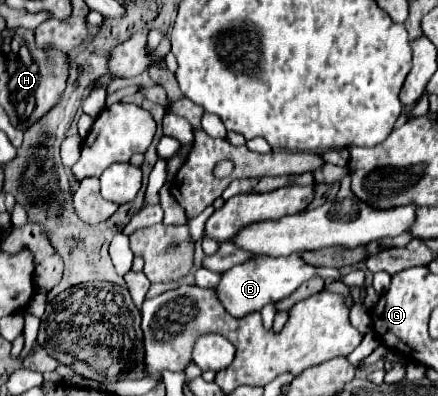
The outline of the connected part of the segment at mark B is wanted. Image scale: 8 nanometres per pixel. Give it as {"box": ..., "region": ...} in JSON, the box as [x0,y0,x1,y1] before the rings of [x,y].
{"box":[215,253,365,318],"region":[[[295,253],[295,255],[283,257],[283,259],[267,259],[267,257],[249,259],[249,261],[241,263],[241,265],[231,267],[229,271],[225,271],[221,275],[221,281],[215,285],[215,295],[223,303],[223,307],[227,311],[231,311],[233,317],[243,318],[249,313],[261,311],[267,303],[277,303],[277,301],[289,297],[303,281],[311,279],[313,275],[319,275],[324,280],[327,278],[333,281],[340,280],[348,286],[363,286],[365,280],[365,274],[360,269],[355,269],[343,276],[336,268],[313,267],[313,265],[305,263],[299,253]]]}

